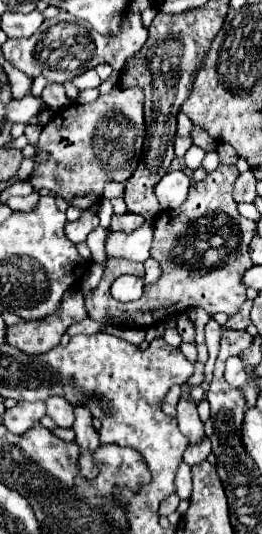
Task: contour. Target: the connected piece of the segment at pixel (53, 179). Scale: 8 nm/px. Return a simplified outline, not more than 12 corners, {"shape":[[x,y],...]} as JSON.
{"shape":[[115,87],[45,127],[31,177],[89,209],[127,181],[143,91]]}

